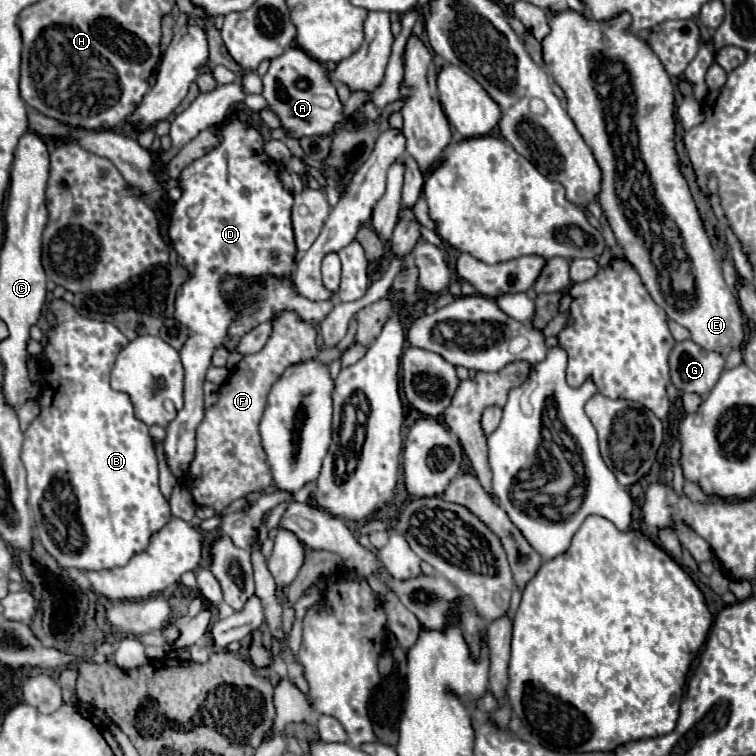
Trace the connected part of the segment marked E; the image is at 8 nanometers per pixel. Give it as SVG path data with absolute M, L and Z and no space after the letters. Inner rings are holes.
M565 11L565 13L559 13L557 17L549 17L549 25L551 25L551 33L549 37L545 37L545 41L541 43L543 45L543 61L547 65L547 69L553 73L555 81L561 85L561 89L565 91L567 95L567 113L571 115L573 123L577 125L579 133L583 135L585 143L593 149L593 155L603 171L603 181L601 181L601 193L599 193L599 203L609 219L609 225L611 229L615 231L615 237L617 237L617 243L625 249L625 257L627 261L635 267L635 271L641 275L641 281L643 285L647 287L649 295L653 297L653 301L665 309L667 317L677 321L679 325L687 327L689 333L691 333L691 339L701 345L705 351L713 351L717 349L721 355L727 355L733 347L739 347L743 343L743 317L741 317L741 309L739 309L739 303L735 299L735 295L731 293L731 289L725 285L723 281L723 275L721 275L721 267L713 255L713 247L709 243L709 237L703 229L703 223L701 223L701 217L699 217L699 211L695 207L695 201L689 193L689 187L687 187L687 181L679 169L679 157L675 153L675 141L673 141L673 133L675 133L675 121L673 121L673 85L669 81L669 75L665 71L665 67L661 65L661 61L657 59L657 55L651 51L651 47L647 45L647 41L643 39L637 39L633 33L627 33L627 27L629 27L629 15L623 13L619 15L617 19L613 21L607 21L607 23L597 23L593 19L585 19L581 17L579 13L573 13L573 11Z

